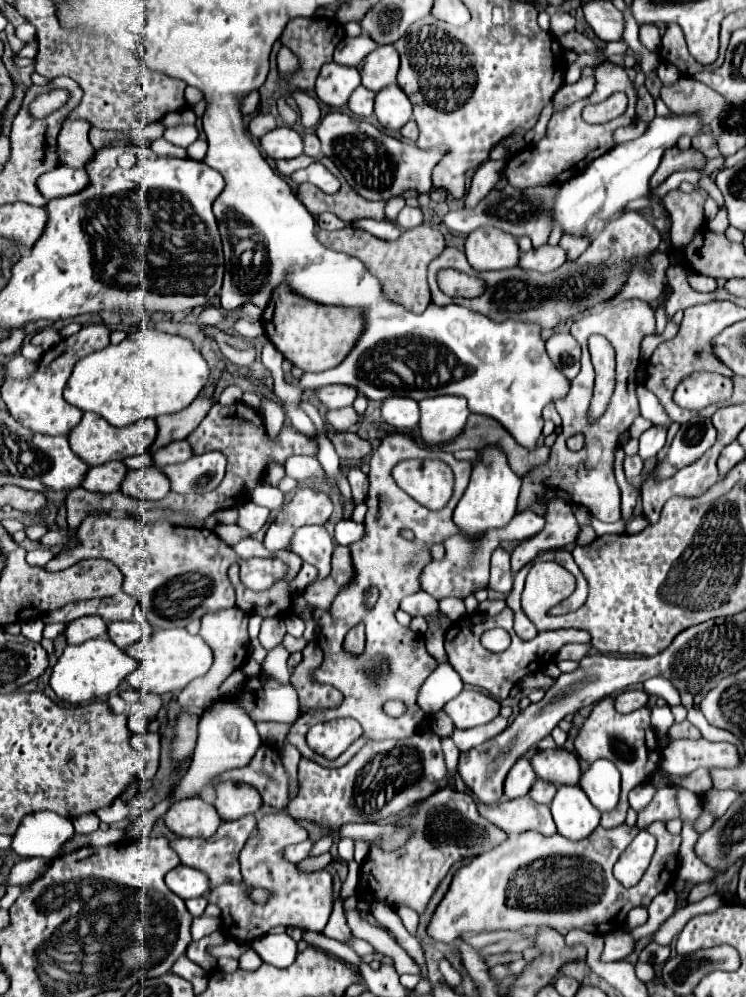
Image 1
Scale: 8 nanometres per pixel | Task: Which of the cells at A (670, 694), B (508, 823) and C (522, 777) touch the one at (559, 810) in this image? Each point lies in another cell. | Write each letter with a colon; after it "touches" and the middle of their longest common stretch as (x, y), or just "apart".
A: apart
B: touches (553, 819)
C: apart

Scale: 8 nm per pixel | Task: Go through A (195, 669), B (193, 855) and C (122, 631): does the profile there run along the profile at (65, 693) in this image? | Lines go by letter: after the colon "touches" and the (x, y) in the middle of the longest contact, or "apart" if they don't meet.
A: touches (135, 667)
B: apart
C: touches (115, 644)

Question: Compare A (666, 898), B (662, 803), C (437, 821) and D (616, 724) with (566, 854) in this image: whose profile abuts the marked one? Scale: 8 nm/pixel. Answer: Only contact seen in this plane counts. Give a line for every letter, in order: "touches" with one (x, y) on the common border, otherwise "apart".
A: touches (659, 893)
B: touches (653, 821)
C: touches (488, 850)
D: touches (611, 828)

